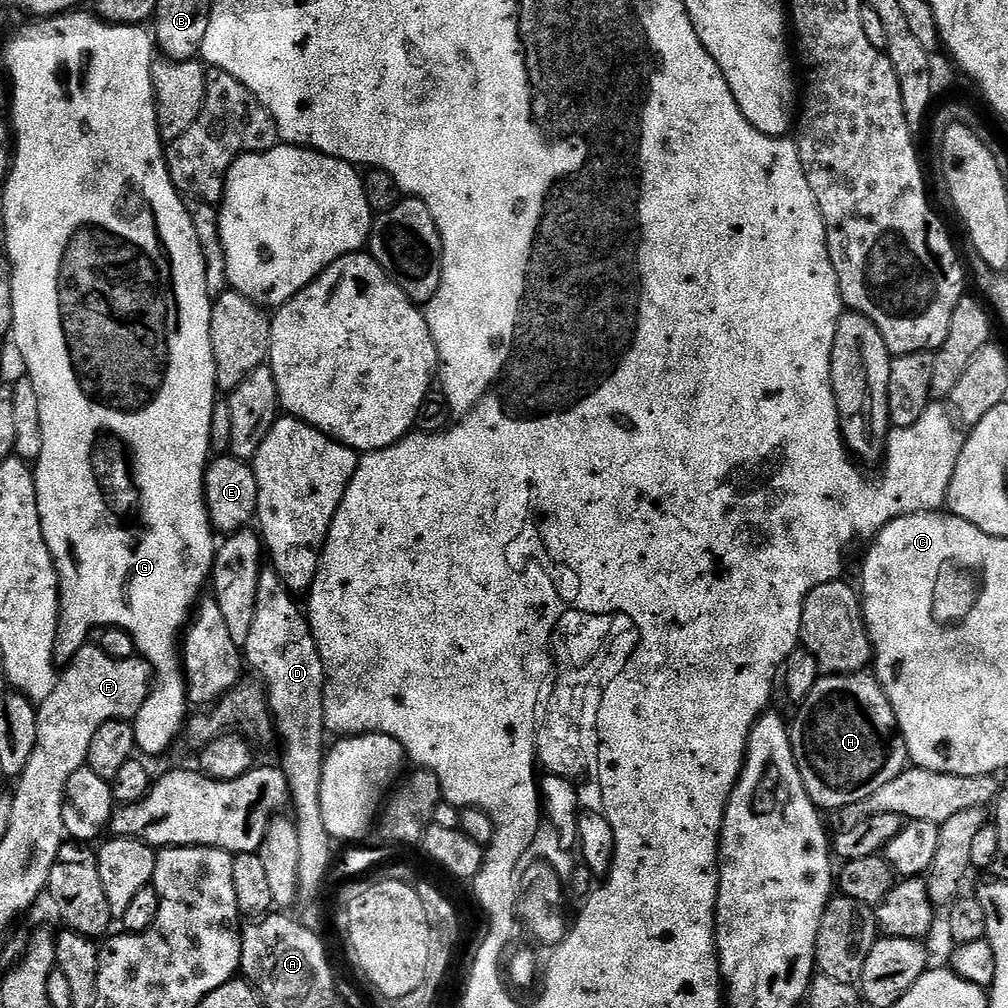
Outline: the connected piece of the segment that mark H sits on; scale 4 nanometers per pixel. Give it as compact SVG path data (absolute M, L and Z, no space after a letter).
M871 671L851 672L845 676L821 675L814 690L810 690L805 700L799 701L797 708L800 709L796 717L790 720L792 749L802 782L817 808L851 809L852 805L868 800L874 790L882 790L886 782L894 782L894 778L909 767L906 742L896 726L896 715Z

